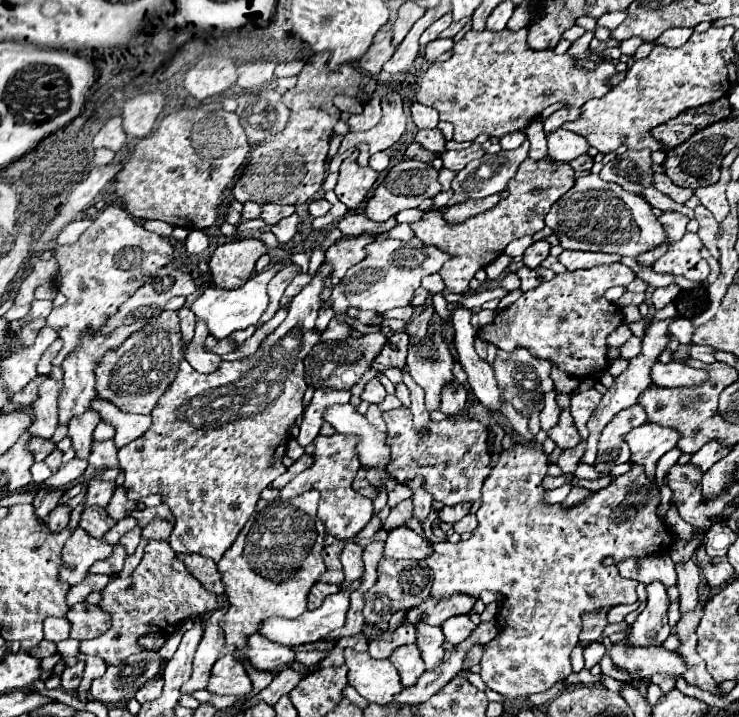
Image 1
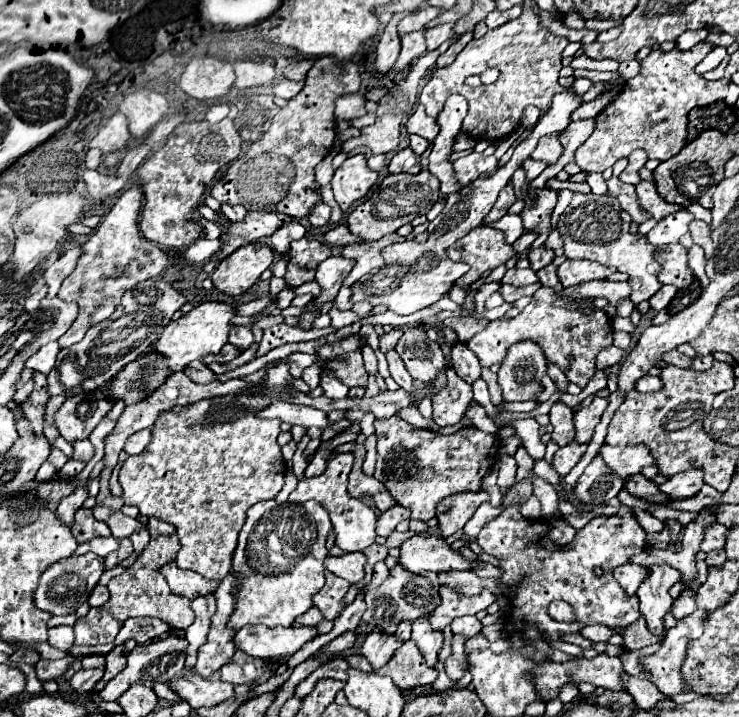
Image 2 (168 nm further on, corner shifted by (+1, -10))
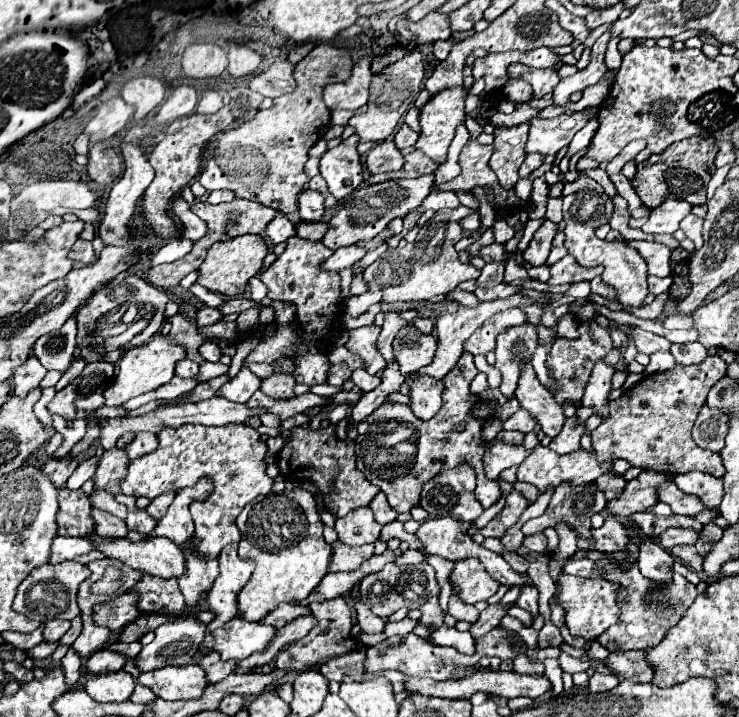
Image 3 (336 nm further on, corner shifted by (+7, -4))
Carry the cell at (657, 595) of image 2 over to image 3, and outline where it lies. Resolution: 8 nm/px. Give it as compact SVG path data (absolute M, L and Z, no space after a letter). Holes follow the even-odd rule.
M643 537L645 543L641 543L639 551L639 569L645 577L657 581L657 583L667 583L673 575L673 557L667 549L659 547L657 543L649 541L649 537Z

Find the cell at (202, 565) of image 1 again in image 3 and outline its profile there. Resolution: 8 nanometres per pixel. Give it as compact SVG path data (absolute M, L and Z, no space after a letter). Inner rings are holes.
M89 533L87 537L105 557L119 559L125 565L139 569L147 575L169 579L181 577L185 571L185 557L181 549L165 537L149 537L137 543L131 543L129 539L105 541L105 537L97 537L97 533Z

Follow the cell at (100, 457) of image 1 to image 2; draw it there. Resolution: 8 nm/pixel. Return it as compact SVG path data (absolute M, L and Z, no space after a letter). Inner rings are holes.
M85 439L85 441L77 441L75 445L73 445L73 449L75 449L75 453L73 453L73 459L77 459L77 461L85 461L85 463L89 463L91 459L93 459L93 445L91 445L91 441L89 439Z

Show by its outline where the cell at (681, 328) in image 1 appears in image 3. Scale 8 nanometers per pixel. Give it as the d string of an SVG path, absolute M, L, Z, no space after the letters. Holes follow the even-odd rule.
M687 343L687 345L671 345L671 355L677 363L701 363L707 357L707 349L701 343Z

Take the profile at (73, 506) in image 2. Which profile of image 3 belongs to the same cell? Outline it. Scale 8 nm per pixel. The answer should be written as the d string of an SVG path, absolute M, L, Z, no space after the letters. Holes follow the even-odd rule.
M89 457L85 461L79 463L79 467L73 471L73 475L67 479L65 487L67 489L79 489L87 479L91 479L95 475L95 469L97 469L97 463L99 463L99 457Z

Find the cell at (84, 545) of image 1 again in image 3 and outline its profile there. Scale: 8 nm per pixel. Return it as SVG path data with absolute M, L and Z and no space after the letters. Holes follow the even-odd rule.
M63 561L59 565L41 565L29 573L29 577L17 587L17 597L13 601L13 609L27 617L33 617L39 623L47 623L51 619L75 619L79 615L77 607L77 589L89 577L87 565L75 561Z

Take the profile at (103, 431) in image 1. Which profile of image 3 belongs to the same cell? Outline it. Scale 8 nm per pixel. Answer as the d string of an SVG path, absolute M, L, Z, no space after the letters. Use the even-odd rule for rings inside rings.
M159 335L153 337L147 345L141 345L141 347L135 347L131 351L125 351L121 361L119 361L117 377L113 379L109 389L105 389L105 405L109 405L109 407L123 405L131 397L137 397L141 393L153 391L153 389L169 383L171 377L173 377L177 359L183 359L183 357L185 357L185 349L181 345L169 345L167 337L159 337Z

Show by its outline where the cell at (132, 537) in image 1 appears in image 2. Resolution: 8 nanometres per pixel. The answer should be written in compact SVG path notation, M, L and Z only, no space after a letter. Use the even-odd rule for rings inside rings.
M143 529L143 531L137 531L135 535L131 535L129 539L133 541L135 553L137 553L137 555L141 555L141 553L143 553L143 549L145 549L145 545L149 543L149 533L147 533L147 529Z

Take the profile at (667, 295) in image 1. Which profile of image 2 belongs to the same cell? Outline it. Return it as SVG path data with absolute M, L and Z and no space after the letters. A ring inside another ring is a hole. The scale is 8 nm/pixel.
M663 285L663 287L649 299L651 309L653 309L653 311L663 311L663 309L671 303L671 299L675 297L675 293L677 293L677 287L675 287L675 285Z

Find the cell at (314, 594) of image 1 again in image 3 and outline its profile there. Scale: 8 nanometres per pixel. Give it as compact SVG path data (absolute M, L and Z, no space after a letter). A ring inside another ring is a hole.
M283 603L283 605L279 605L273 613L269 613L269 617L265 617L263 623L273 625L275 629L281 629L281 627L287 625L291 619L301 617L301 615L309 615L309 613L311 613L311 611L309 611L307 607L293 605L293 603Z

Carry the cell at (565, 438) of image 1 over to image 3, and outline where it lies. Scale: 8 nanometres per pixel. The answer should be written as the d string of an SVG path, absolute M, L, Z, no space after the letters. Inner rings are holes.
M525 363L521 367L519 385L515 389L515 399L519 401L521 409L527 409L529 415L537 421L537 425L541 425L547 437L551 439L557 437L557 433L561 431L565 423L563 407L557 405L553 395L539 383L531 363Z

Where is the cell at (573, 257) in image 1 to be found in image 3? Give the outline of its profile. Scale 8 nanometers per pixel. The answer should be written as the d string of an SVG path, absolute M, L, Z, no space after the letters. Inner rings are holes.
M565 255L563 259L559 259L557 263L551 265L551 279L547 281L551 287L553 285L571 285L577 281L591 281L593 277L601 275L603 269L601 267L581 267L571 255Z

